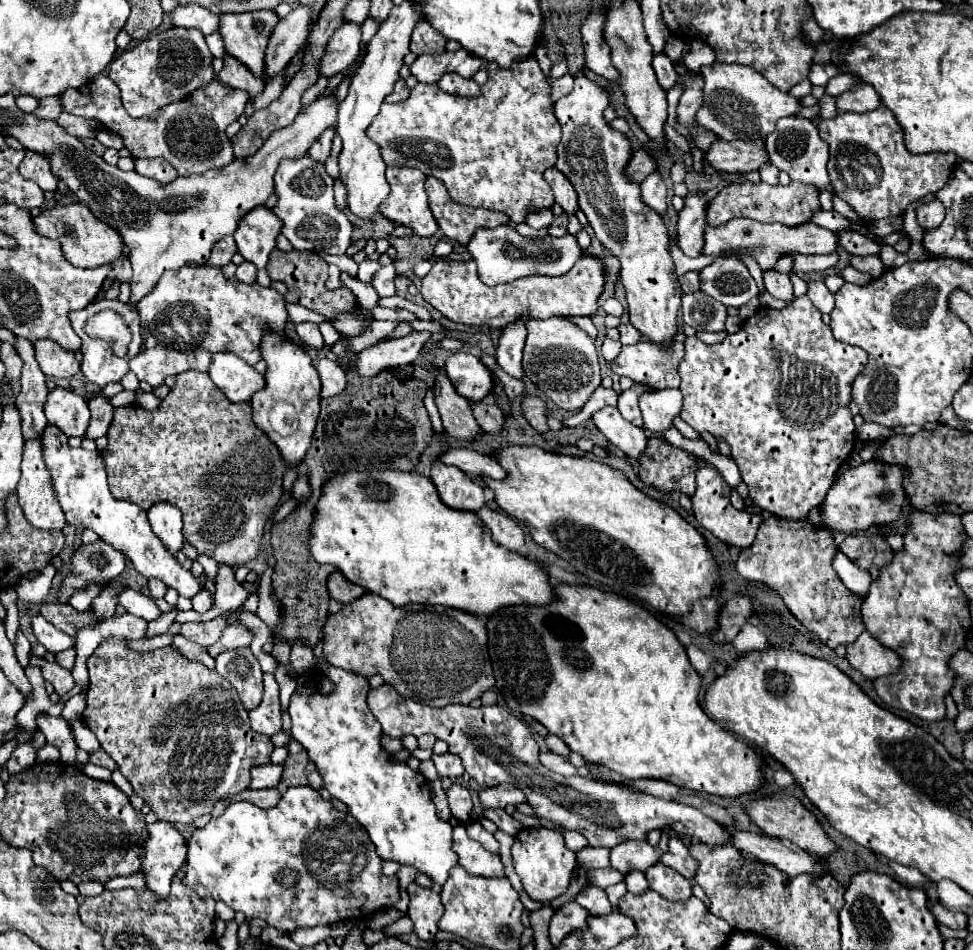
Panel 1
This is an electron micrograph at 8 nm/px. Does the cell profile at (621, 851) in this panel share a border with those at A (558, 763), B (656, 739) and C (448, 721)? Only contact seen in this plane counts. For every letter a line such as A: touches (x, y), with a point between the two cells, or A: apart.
A: apart
B: apart
C: touches (627, 840)

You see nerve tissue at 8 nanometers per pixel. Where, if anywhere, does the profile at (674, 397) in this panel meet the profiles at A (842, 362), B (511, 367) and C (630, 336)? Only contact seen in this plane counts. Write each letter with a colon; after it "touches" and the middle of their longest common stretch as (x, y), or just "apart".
A: touches (682, 400)
B: apart
C: apart

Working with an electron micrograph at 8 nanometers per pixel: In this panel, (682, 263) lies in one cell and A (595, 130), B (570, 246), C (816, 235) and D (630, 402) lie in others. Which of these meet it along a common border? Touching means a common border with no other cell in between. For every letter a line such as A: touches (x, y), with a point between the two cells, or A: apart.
A: touches (672, 259)
B: apart
C: touches (709, 255)
D: apart

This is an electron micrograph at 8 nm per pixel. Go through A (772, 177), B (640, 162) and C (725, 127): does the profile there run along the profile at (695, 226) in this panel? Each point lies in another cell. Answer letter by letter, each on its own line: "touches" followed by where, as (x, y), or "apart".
A: apart
B: apart
C: apart

